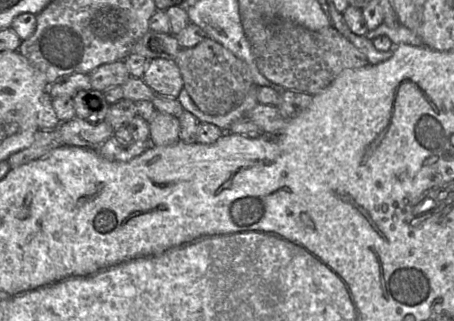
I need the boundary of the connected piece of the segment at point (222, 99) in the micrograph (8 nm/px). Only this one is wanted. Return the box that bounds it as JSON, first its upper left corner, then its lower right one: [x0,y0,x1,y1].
[174,37,261,116]

